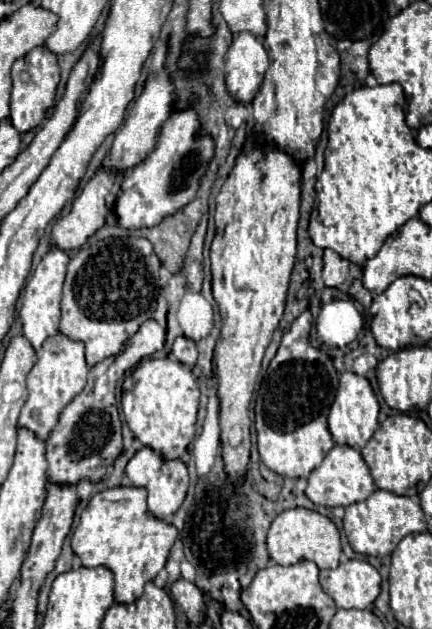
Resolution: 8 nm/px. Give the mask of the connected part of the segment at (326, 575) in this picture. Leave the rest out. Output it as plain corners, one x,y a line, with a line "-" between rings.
347,560
345,564
339,564
333,570
321,570
319,582
321,582
323,592
335,600
337,608
365,610
375,602
381,590
381,576
367,560

